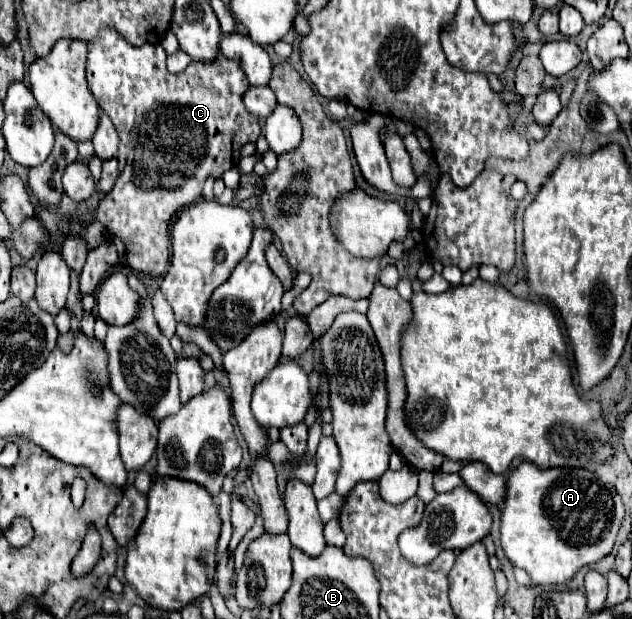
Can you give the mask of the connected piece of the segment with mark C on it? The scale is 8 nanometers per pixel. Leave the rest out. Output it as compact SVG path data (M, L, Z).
M101 28L99 30L99 36L89 40L87 42L87 82L89 82L89 90L91 94L95 96L99 108L103 110L103 114L107 114L121 138L119 142L119 178L115 182L115 188L105 194L103 200L99 200L99 206L93 214L93 218L97 218L99 222L105 224L107 228L107 234L109 234L109 240L117 246L119 250L119 256L121 260L141 278L145 280L159 280L167 268L169 268L169 260L171 260L171 238L169 238L169 222L171 218L191 206L193 202L197 202L201 198L201 190L203 190L203 184L209 176L213 176L215 180L223 176L225 170L233 168L235 166L235 158L239 160L239 150L243 144L247 142L253 142L261 136L261 124L259 124L259 118L255 118L251 112L247 112L245 104L243 104L243 94L245 90L249 88L249 82L245 78L245 72L237 66L237 62L225 58L225 56L219 56L215 62L191 62L181 74L169 74L169 70L165 68L165 50L161 44L145 44L141 48L135 48L135 46L129 46L129 42L125 42L125 38L115 30L115 28Z

